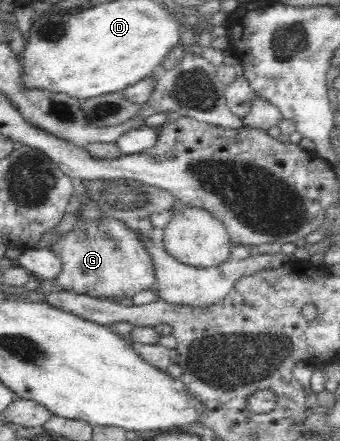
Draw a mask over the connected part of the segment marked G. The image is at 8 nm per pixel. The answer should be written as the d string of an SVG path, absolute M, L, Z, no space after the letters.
M111 216L99 224L78 221L72 231L54 242L51 250L59 255L63 263L54 283L72 292L103 297L104 300L112 297L132 298L138 291L156 285L152 258L138 240L138 234L122 220Z

